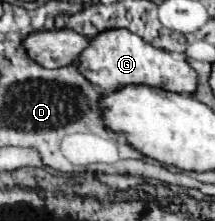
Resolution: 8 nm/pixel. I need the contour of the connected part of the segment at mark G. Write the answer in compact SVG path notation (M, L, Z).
M127 29L105 31L95 39L89 39L89 47L79 55L77 65L101 95L109 95L127 85L149 85L187 95L193 95L197 91L197 71L183 57L163 49L155 49Z

